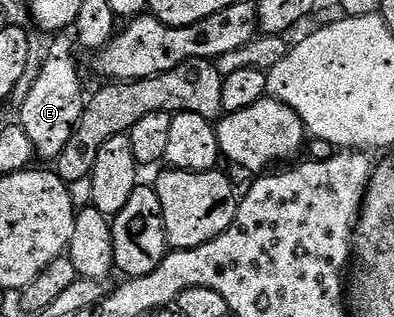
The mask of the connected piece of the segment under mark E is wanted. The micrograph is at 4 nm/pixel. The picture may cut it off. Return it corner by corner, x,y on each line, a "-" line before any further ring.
58,38
54,45
50,48
50,57
42,64
42,69
38,72
38,77
34,80
34,85
30,89
25,89
26,97
22,100
22,113
16,116
17,123
22,125
24,134
28,134
28,138
32,141
35,157
39,161
50,160
57,161
60,154
64,154
64,146
68,146
68,138
72,138
74,133
74,125
80,122
82,110
84,107
84,95
82,96
82,80
78,77
78,68
74,65
74,60
70,57
69,39

